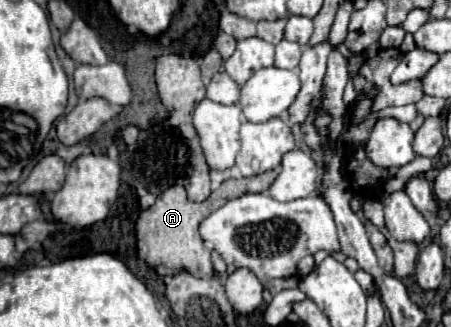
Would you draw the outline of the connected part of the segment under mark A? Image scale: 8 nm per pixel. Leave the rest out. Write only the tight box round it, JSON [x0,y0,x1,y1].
[136,170,276,276]

